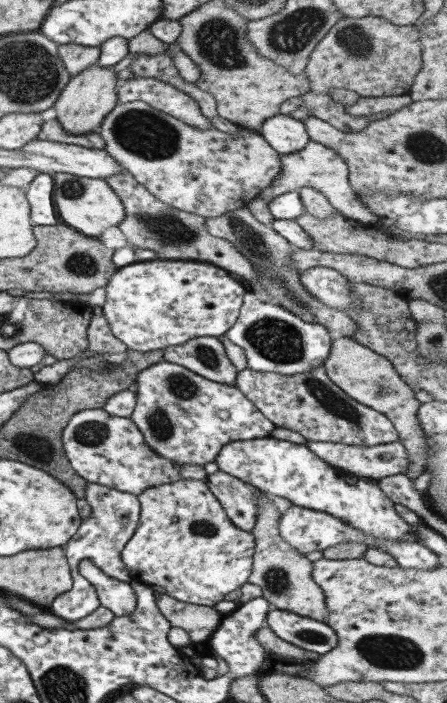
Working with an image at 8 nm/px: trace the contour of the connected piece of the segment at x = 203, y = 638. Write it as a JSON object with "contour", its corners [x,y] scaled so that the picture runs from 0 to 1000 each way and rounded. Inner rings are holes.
{"contour":[[[347,845],[347,859],[383,892],[409,895],[427,917],[450,923],[503,876],[477,863],[412,858],[371,845]]]}

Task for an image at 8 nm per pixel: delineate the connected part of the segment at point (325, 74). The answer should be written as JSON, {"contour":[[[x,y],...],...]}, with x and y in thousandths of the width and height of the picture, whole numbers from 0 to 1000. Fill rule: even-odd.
{"contour":[[[843,23],[763,24],[691,75],[680,97],[691,125],[705,132],[727,134],[738,134],[745,127],[776,127],[805,138],[906,135],[915,131],[915,124],[944,92],[937,51],[935,41],[924,36],[888,37]]]}

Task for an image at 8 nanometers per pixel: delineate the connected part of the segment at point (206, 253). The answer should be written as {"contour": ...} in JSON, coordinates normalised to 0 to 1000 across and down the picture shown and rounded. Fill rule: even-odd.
{"contour":[[[284,245],[280,249],[233,256],[246,270],[266,282],[280,309],[264,320],[266,327],[302,353],[342,356],[351,368],[396,371],[441,371],[521,387],[570,404],[575,384],[544,361],[535,361],[515,344],[468,334],[450,306],[396,299],[365,287],[351,286],[315,262],[309,262]]]}

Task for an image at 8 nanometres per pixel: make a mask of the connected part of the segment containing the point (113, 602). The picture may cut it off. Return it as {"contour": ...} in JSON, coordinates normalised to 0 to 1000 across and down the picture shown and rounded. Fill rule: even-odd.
{"contour":[[[181,798],[174,804],[177,817],[190,822],[217,842],[221,859],[246,868],[257,878],[293,873],[304,863],[304,848],[293,832],[248,822],[224,812],[208,801]]]}

